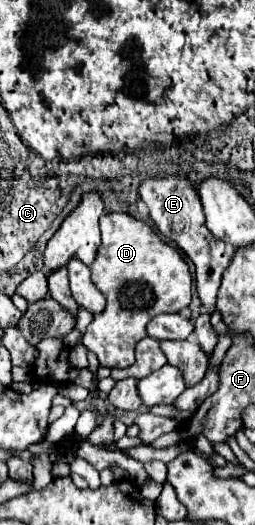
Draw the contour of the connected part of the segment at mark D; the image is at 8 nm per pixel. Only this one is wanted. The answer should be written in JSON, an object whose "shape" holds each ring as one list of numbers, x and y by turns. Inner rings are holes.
{"shape":[[106,213,100,217,100,231,101,245,90,271,108,303,88,325,82,343,96,353,102,367,128,367,134,363,136,343,146,337,146,323,160,313,178,313,190,305,192,275,180,253,132,215],[132,285,136,285,136,293,126,295]]}

